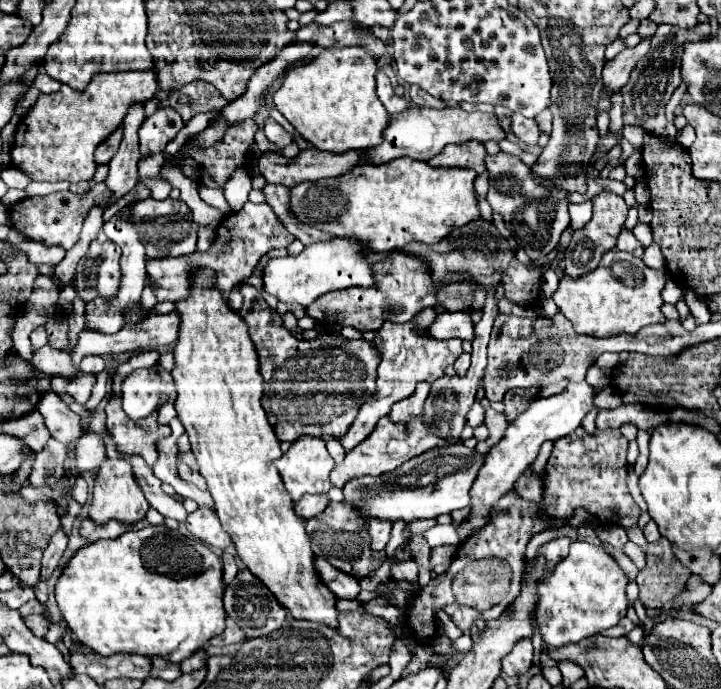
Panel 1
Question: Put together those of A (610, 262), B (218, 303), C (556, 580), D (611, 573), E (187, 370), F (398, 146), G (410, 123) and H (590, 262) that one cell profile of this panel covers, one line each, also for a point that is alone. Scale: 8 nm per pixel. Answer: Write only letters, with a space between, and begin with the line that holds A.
A
B E
C D
F G
H

